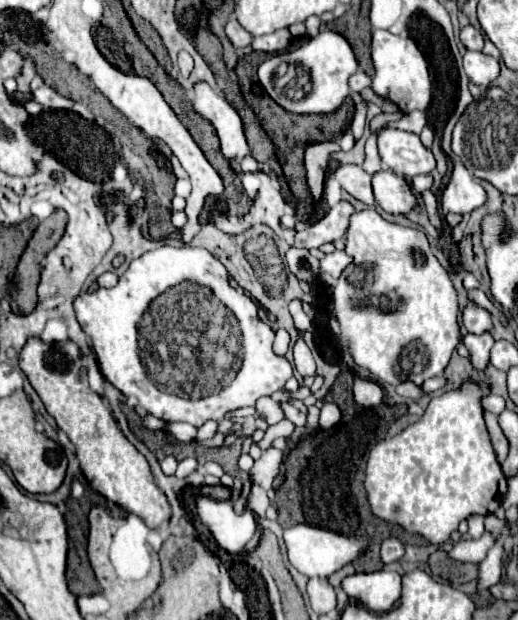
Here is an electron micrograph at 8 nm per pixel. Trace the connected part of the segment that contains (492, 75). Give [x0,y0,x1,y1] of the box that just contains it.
[464,50,500,86]

